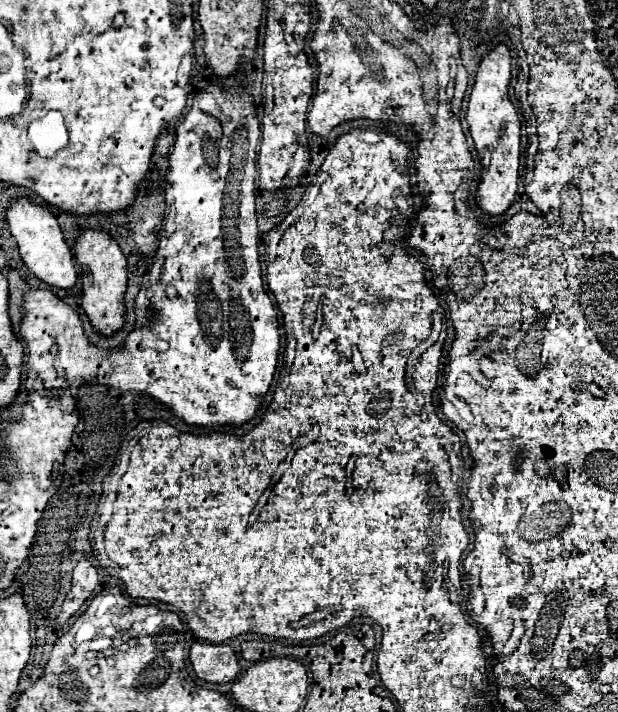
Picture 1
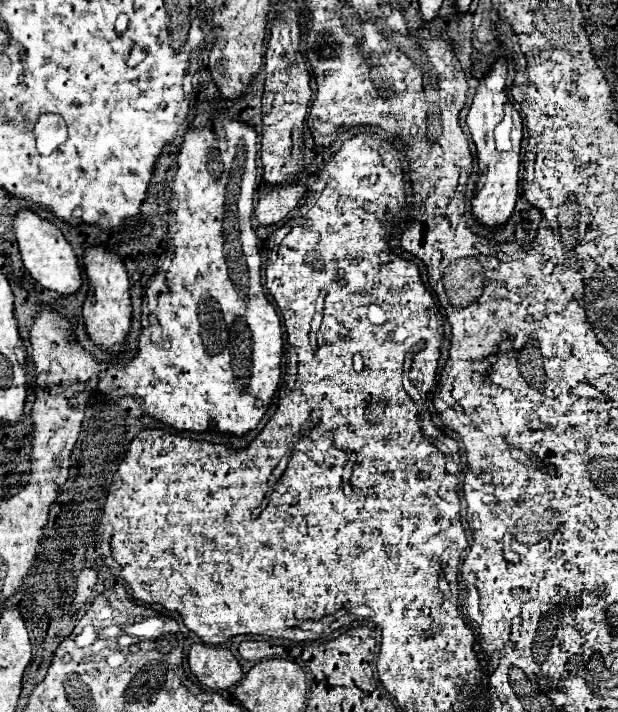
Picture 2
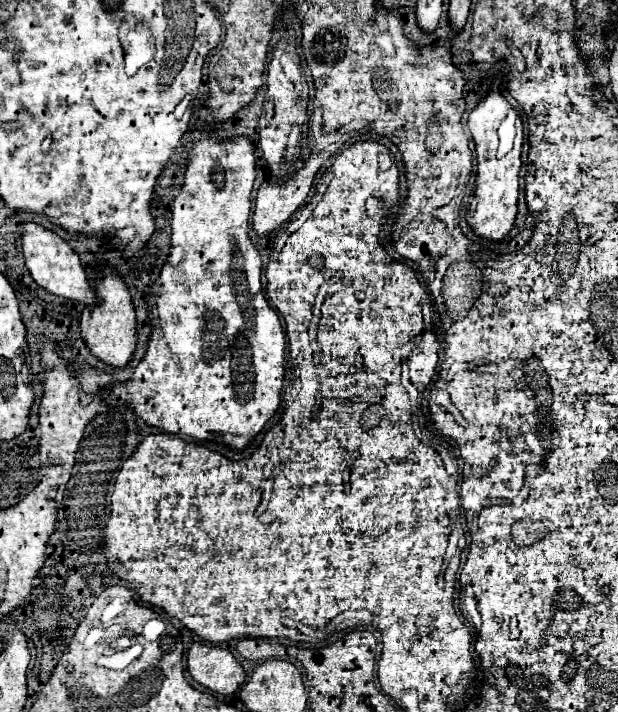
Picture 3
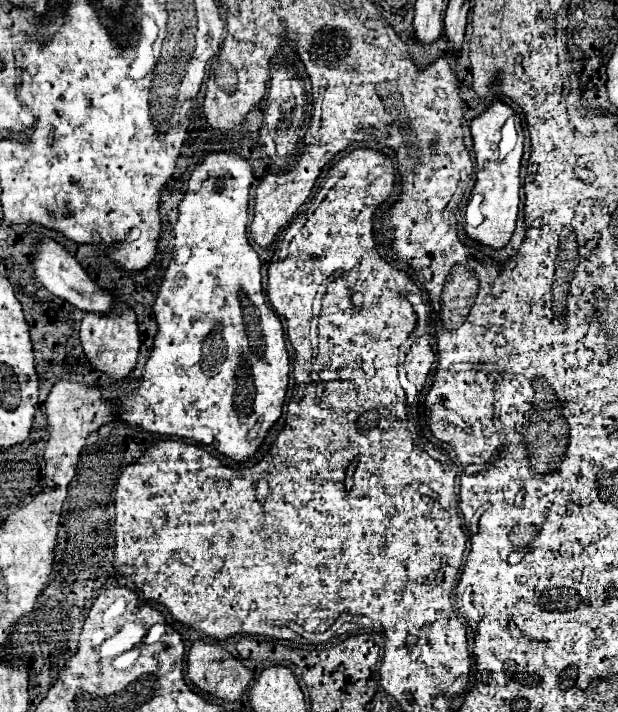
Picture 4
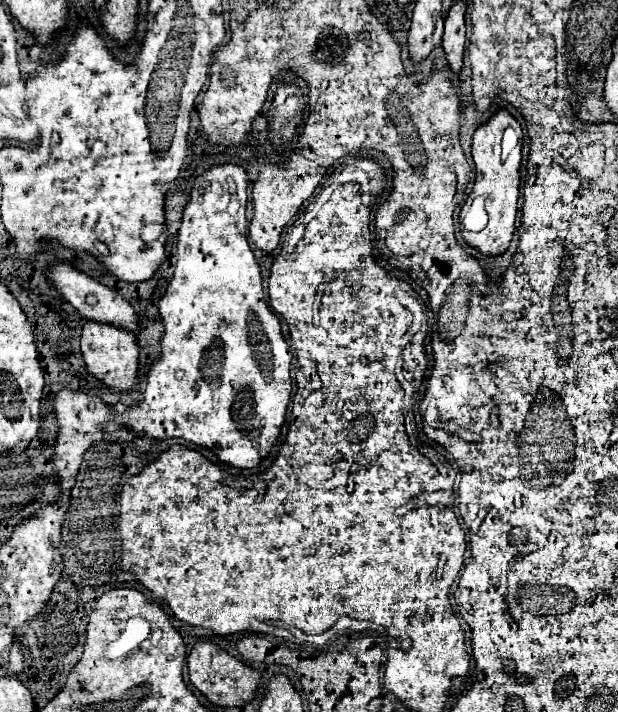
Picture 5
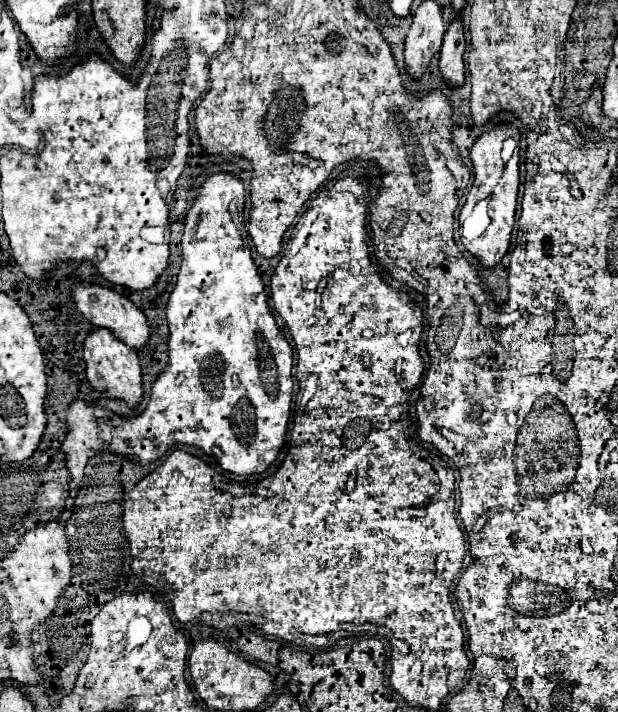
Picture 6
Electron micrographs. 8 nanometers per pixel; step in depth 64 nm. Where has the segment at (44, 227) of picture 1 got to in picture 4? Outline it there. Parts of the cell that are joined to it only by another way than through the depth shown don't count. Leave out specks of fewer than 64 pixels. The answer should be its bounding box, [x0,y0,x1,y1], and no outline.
[32,238,114,314]

